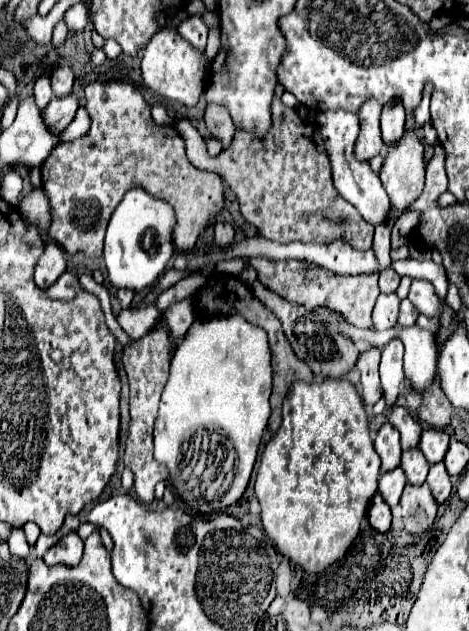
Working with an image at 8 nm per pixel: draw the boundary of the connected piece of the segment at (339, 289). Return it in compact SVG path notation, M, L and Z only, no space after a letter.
M251 258L251 266L259 272L259 280L269 286L273 292L285 296L293 304L303 304L305 308L329 306L331 310L341 312L351 324L359 328L371 328L371 310L379 296L377 286L377 272L363 274L363 276L337 276L321 266L307 270L307 264L301 260L287 260L287 262L271 262L263 258Z

